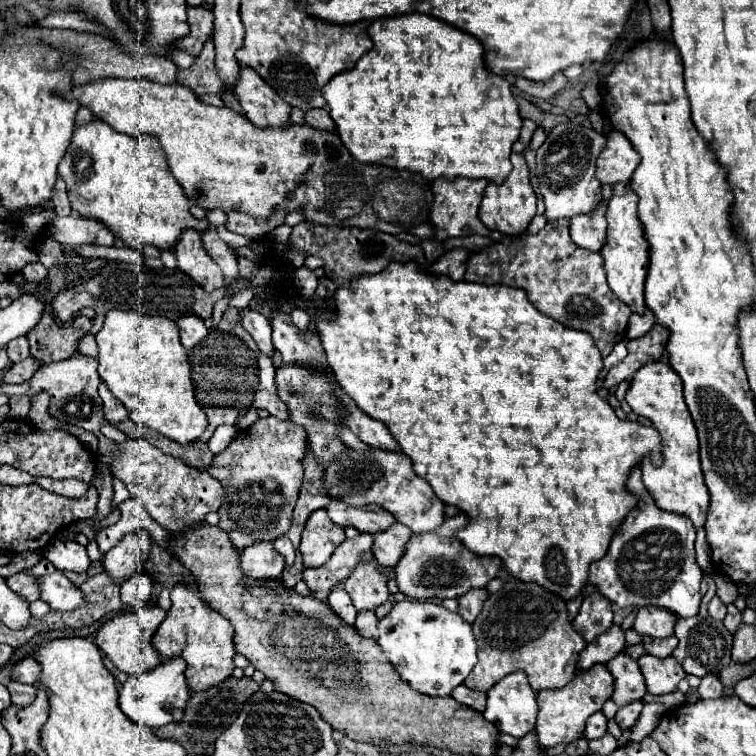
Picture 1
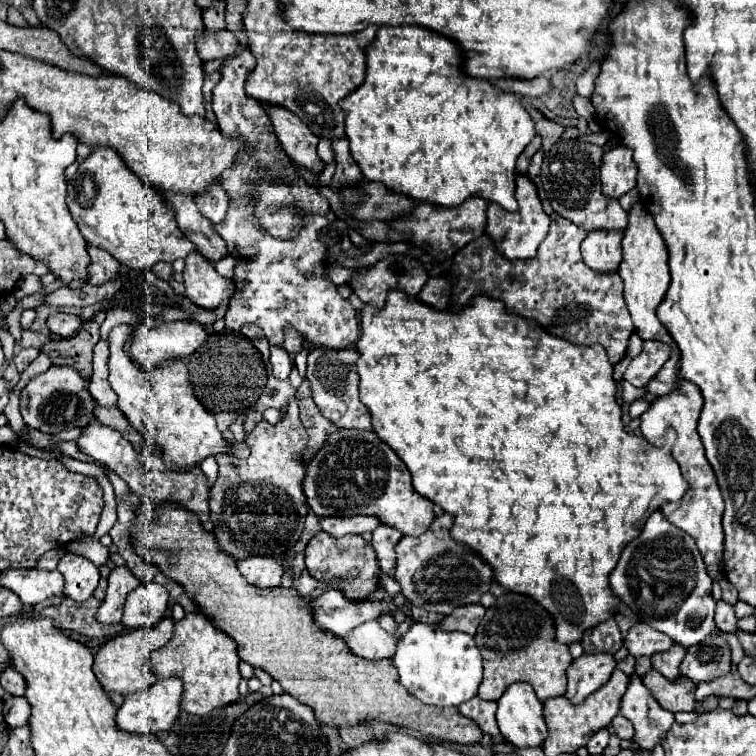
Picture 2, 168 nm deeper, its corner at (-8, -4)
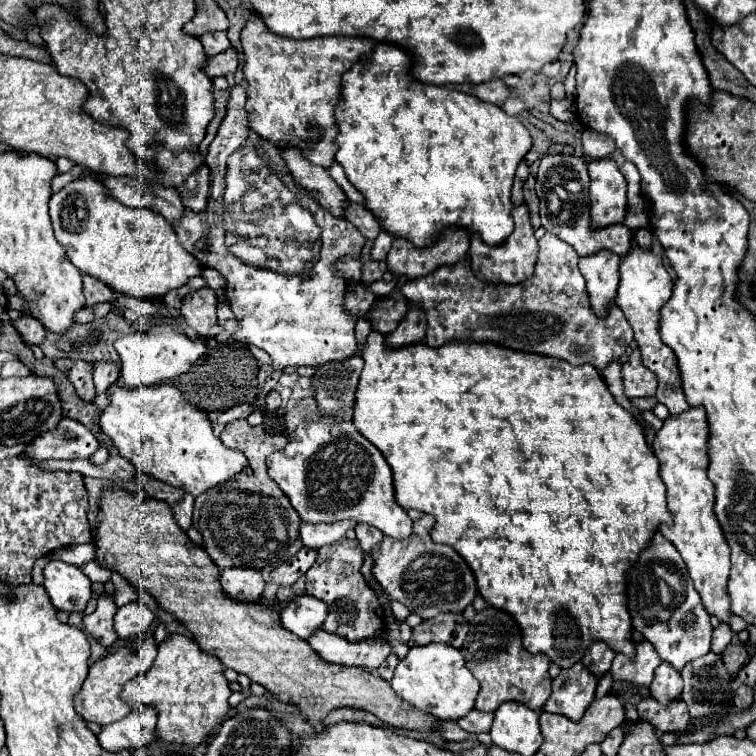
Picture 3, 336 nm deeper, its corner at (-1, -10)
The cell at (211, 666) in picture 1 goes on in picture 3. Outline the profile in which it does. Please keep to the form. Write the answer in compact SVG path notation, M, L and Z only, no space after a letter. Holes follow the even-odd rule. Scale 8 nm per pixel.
M175 634L159 644L159 654L149 672L127 682L121 692L121 700L129 704L131 710L153 708L157 712L157 740L161 744L185 744L185 746L199 746L217 732L217 726L221 726L221 722L227 718L229 696L231 690L227 678L223 676L223 664L217 658L205 654L193 640Z

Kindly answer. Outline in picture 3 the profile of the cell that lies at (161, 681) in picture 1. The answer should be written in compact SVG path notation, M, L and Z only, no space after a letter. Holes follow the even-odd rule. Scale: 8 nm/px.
M151 708L135 710L127 718L121 718L97 734L97 742L107 752L119 750L135 750L155 740L155 724L157 712Z

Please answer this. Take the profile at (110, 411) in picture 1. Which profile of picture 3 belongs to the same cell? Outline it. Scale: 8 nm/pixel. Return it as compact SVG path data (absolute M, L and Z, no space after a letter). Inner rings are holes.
M95 362L93 370L95 370L95 388L97 392L105 392L113 382L117 382L119 378L119 362Z

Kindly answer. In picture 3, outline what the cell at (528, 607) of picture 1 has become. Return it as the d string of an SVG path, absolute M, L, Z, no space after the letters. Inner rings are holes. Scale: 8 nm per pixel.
M485 608L477 612L469 624L469 634L461 646L467 668L481 682L481 690L475 708L481 712L495 712L503 702L521 702L531 710L541 710L551 694L549 658L545 654L531 654L521 646L521 630L513 618L497 608Z

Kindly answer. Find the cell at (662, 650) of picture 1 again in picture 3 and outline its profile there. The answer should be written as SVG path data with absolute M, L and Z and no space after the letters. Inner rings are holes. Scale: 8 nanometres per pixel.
M661 664L655 670L655 678L651 684L651 696L659 702L659 704L667 704L669 700L675 700L681 696L681 674L677 670L673 670L669 664Z

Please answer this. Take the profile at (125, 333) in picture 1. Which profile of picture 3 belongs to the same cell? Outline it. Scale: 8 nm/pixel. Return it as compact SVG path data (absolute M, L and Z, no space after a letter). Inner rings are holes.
M113 384L109 406L101 416L101 430L111 438L119 456L129 460L137 472L157 478L169 486L185 488L191 496L237 476L247 466L241 450L227 448L213 434L213 426L205 412L193 408L179 388L159 384L149 388L123 388Z

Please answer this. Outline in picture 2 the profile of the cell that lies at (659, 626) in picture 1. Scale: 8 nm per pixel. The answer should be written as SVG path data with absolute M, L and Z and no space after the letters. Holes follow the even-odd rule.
M640 622L630 628L624 644L632 656L652 656L654 652L668 650L672 646L672 638Z

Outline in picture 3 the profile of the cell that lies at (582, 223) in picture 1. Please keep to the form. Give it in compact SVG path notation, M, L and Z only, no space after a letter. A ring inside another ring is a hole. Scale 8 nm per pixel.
M597 252L579 260L579 270L587 280L589 306L597 316L605 316L605 308L615 304L619 286L619 256L611 252Z

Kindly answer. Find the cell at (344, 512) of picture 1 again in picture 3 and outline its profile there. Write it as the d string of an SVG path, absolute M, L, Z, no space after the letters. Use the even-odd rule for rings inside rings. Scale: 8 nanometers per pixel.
M339 520L333 524L305 524L301 522L299 538L303 546L321 548L323 544L333 544L345 536L345 530L355 528L355 520Z

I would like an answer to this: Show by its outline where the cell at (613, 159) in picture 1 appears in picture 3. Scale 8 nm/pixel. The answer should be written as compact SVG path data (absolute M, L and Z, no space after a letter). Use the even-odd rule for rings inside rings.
M591 160L589 168L589 204L591 228L607 228L621 224L627 214L627 182L615 160Z

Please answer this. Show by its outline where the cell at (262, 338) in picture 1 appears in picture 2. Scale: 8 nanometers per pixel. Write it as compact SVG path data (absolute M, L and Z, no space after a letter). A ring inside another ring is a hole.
M270 346L270 364L272 364L272 372L276 378L280 380L288 378L292 370L292 360L282 346Z

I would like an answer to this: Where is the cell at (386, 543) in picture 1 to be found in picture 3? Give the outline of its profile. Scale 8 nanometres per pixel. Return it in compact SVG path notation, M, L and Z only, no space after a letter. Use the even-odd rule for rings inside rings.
M357 524L355 534L357 534L357 542L361 544L361 548L363 548L367 554L371 554L371 550L373 550L375 546L379 546L379 542L383 540L381 532L377 532L377 528L373 528L373 526L369 526L369 524Z

